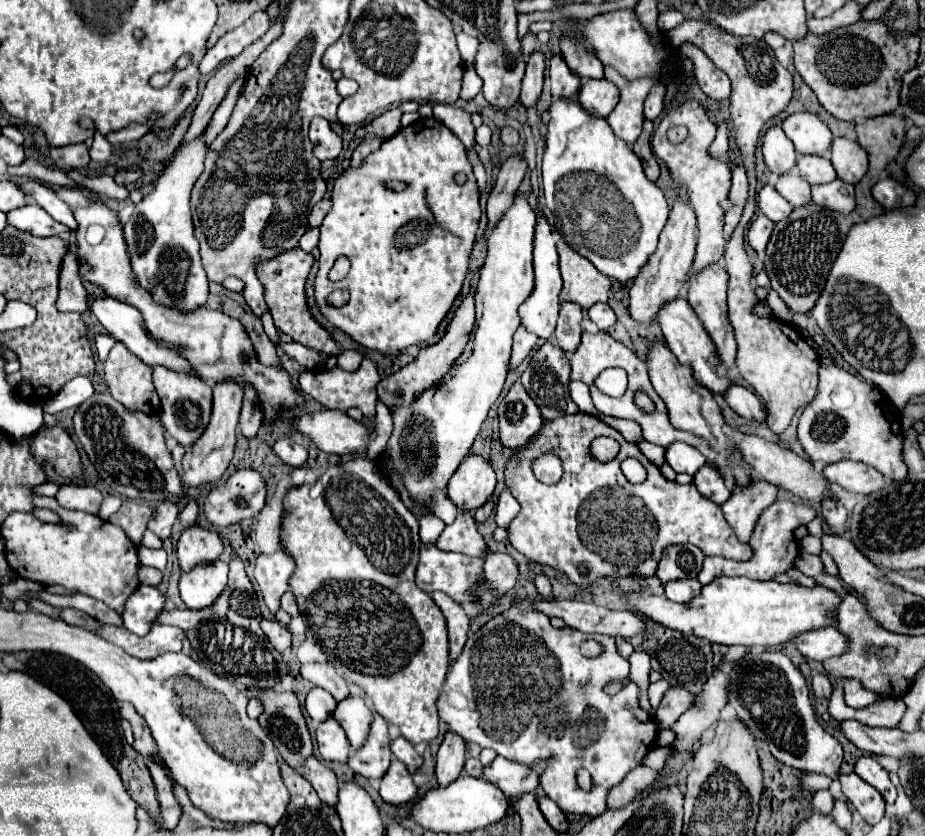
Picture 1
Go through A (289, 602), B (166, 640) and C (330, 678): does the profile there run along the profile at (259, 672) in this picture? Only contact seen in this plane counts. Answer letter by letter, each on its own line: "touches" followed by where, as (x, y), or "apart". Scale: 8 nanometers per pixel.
A: apart
B: touches (172, 625)
C: apart

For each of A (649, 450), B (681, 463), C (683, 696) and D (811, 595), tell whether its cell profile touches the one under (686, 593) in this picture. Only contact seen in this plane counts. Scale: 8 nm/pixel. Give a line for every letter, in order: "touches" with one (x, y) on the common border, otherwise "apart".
A: apart
B: apart
C: apart
D: touches (686, 602)

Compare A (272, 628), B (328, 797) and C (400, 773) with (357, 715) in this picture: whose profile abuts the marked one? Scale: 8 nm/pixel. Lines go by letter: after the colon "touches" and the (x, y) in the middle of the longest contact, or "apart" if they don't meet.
A: apart
B: apart
C: apart

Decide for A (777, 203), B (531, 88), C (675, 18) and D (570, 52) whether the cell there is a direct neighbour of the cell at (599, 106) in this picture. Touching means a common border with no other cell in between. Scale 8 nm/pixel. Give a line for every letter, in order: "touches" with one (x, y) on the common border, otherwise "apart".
A: apart
B: apart
C: apart
D: touches (594, 78)

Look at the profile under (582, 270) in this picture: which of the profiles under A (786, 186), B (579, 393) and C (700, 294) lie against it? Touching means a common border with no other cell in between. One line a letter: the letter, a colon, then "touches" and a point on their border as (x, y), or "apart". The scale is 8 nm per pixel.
A: apart
B: apart
C: apart

